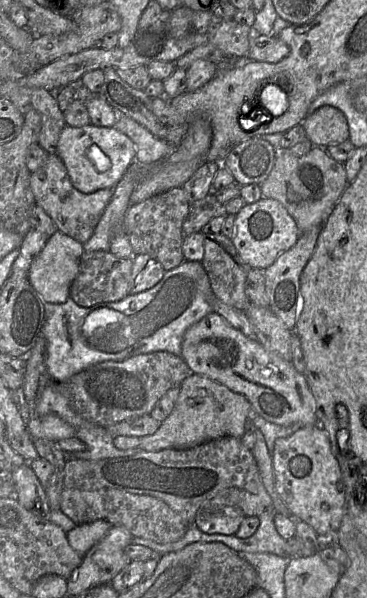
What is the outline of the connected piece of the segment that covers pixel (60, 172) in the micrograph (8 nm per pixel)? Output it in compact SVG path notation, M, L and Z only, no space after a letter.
M50 153L45 163L30 174L30 187L36 203L53 220L59 232L85 243L90 239L113 196L113 188L82 193L73 185L62 160Z

